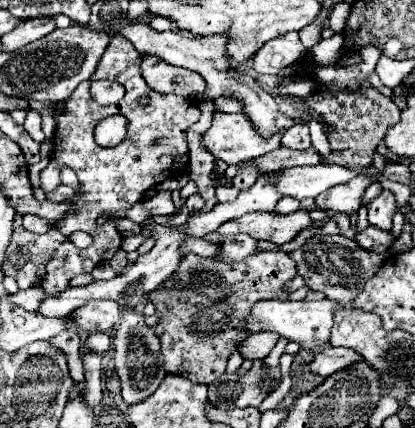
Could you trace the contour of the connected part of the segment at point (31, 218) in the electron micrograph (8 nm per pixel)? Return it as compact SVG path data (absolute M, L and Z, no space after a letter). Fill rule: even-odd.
M24 215L22 225L32 233L46 233L46 231L50 231L54 227L48 219L42 219L38 215Z

